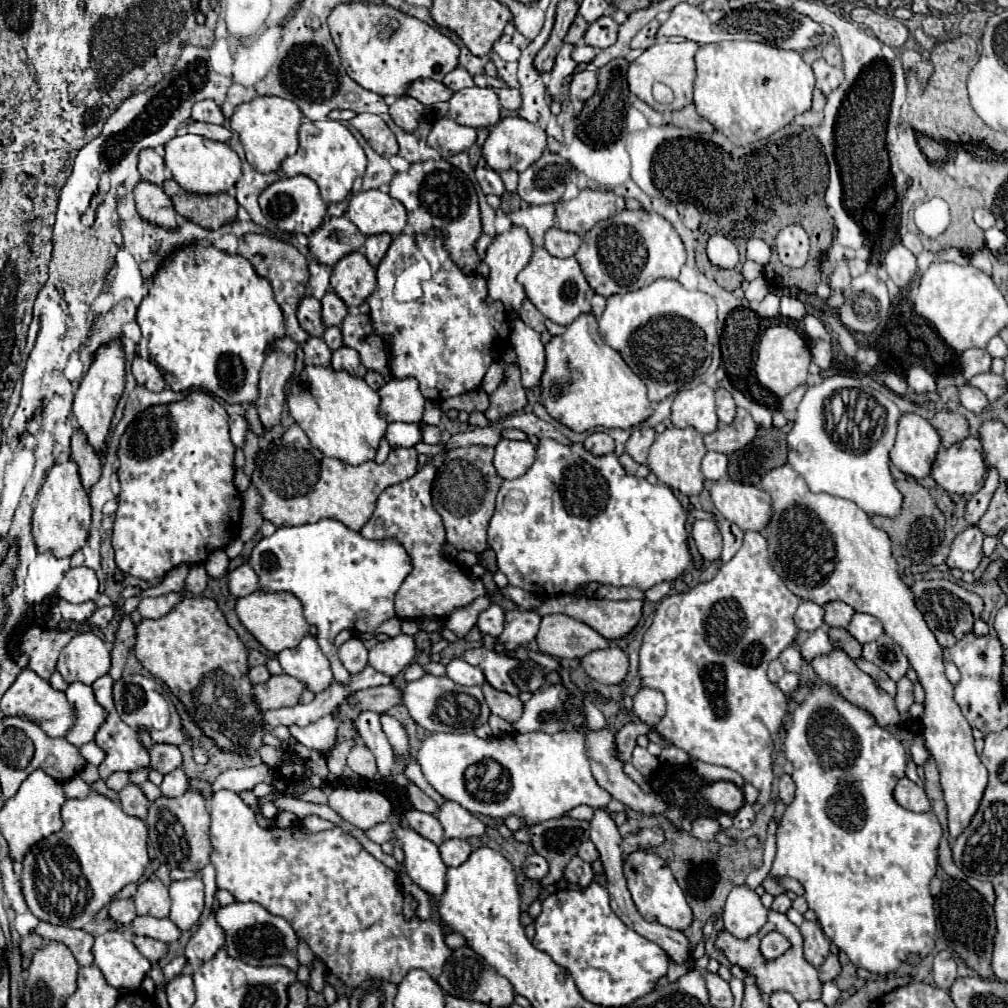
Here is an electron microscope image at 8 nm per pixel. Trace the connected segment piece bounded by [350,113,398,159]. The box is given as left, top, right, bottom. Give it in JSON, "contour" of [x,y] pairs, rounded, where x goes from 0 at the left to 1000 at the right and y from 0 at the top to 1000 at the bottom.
{"contour":[[[357,112],[347,122],[349,122],[349,126],[353,126],[361,134],[361,138],[367,142],[367,146],[375,154],[385,158],[385,156],[395,152],[393,136],[391,136],[391,132],[387,130],[387,126],[381,122],[381,118],[377,114]]]}

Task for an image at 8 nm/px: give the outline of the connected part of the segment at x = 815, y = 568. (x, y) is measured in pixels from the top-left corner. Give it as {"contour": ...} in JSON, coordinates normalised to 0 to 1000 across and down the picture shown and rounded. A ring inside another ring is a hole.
{"contour":[[[782,459],[764,465],[754,479],[766,495],[766,513],[758,525],[762,553],[780,582],[796,596],[806,596],[810,600],[837,596],[847,606],[869,612],[877,628],[893,638],[897,650],[901,650],[919,686],[919,703],[915,709],[917,735],[933,765],[933,779],[940,799],[942,836],[946,836],[972,799],[980,779],[980,765],[966,745],[964,723],[944,691],[946,680],[937,670],[935,642],[917,618],[903,582],[891,570],[881,529],[869,525],[861,509],[849,499],[819,489],[806,491],[800,477],[796,477]]]}

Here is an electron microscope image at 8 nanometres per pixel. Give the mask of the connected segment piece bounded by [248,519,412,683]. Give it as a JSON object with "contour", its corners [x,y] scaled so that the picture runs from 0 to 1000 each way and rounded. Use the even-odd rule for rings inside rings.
{"contour":[[[317,515],[310,521],[296,521],[296,523],[276,523],[272,531],[260,533],[256,541],[250,545],[248,557],[250,564],[256,570],[256,586],[260,588],[278,588],[286,586],[294,590],[302,602],[302,612],[308,620],[313,620],[315,630],[313,636],[321,650],[327,654],[331,674],[341,678],[341,674],[347,674],[347,668],[339,662],[335,652],[331,652],[331,632],[339,626],[373,626],[381,616],[393,612],[391,608],[391,592],[397,584],[399,576],[409,566],[409,555],[399,543],[399,539],[391,533],[383,533],[377,537],[367,537],[357,531],[357,527],[345,525],[339,517],[333,515]]]}

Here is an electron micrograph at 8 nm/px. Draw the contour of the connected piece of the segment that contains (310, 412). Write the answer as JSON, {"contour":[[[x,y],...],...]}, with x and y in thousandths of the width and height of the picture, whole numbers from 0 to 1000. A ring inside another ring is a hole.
{"contour":[[[304,362],[302,368],[296,374],[292,374],[292,378],[288,382],[288,390],[286,390],[288,412],[302,426],[302,430],[306,432],[310,441],[313,445],[321,447],[321,451],[329,451],[347,461],[357,461],[361,457],[367,457],[367,455],[371,455],[371,451],[375,447],[375,439],[381,434],[383,424],[385,424],[385,420],[375,410],[375,402],[377,402],[377,392],[371,386],[367,386],[361,376],[349,374],[341,366],[333,368],[327,362]]]}

